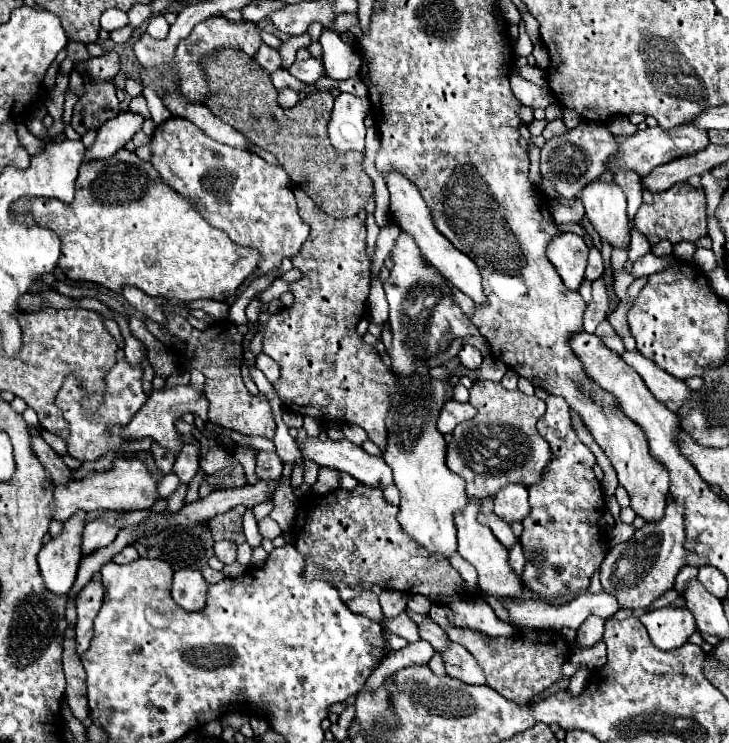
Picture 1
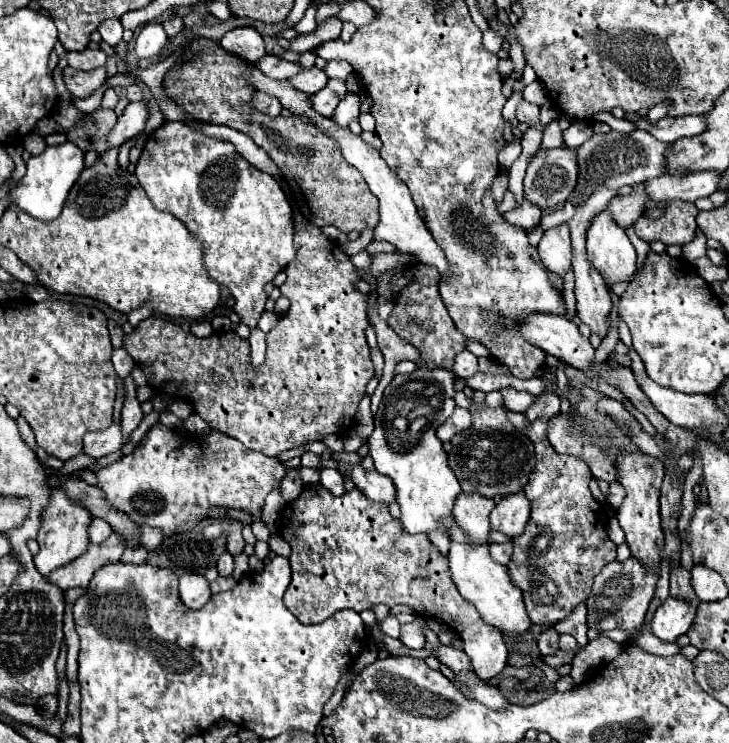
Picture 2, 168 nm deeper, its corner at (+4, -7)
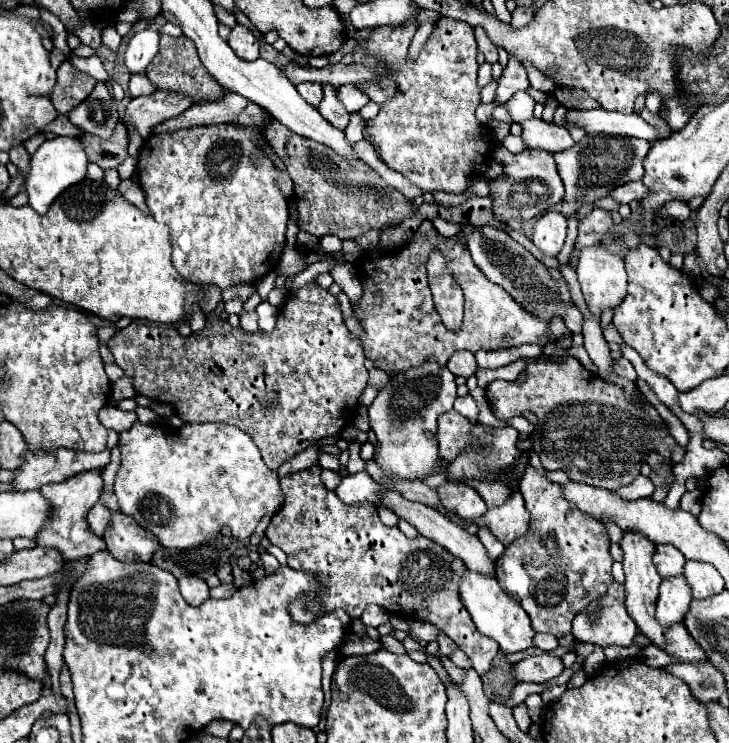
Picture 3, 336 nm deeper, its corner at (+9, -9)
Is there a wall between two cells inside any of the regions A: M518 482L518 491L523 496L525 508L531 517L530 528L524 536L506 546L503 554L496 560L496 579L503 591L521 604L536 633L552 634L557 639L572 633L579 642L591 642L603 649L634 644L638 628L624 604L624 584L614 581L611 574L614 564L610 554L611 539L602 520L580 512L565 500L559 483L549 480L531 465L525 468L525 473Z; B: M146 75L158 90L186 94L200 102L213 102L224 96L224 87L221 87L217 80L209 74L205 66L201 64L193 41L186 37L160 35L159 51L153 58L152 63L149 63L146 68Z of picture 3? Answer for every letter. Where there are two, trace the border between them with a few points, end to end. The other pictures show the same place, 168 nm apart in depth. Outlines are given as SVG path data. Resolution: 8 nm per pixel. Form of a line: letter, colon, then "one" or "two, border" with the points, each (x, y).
A: two, border (614, 581), (608, 586), (601, 597), (591, 601), (572, 620), (572, 632)
B: one

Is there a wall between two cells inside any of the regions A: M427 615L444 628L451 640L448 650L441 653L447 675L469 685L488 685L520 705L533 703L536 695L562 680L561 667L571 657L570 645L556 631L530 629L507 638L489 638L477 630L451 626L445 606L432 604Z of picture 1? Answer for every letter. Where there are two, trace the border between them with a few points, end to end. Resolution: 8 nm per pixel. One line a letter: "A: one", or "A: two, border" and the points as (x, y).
A: two, border (451, 642), (461, 644), (474, 657), (477, 664), (483, 670), (487, 684)

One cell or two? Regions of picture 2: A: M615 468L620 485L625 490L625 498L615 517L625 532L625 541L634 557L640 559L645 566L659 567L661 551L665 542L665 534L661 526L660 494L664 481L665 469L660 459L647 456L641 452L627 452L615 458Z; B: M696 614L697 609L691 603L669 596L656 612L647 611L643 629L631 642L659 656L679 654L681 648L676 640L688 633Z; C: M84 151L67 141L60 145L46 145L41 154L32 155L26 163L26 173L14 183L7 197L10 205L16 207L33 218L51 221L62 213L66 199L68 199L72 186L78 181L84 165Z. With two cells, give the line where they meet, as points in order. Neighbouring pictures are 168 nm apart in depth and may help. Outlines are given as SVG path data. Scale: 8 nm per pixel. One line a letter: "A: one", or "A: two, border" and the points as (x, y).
A: one
B: two, border (652, 614), (649, 624), (650, 630), (663, 641), (675, 642)
C: one

